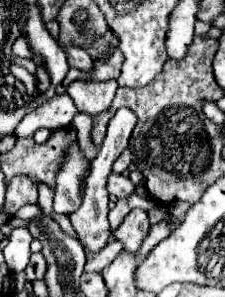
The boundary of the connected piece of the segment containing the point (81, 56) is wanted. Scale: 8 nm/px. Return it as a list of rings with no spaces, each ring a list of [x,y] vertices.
[[[71,46],[65,52],[67,52],[67,60],[69,60],[71,68],[77,68],[77,70],[87,72],[87,74],[93,70],[93,60],[91,60],[91,56],[85,50]]]

